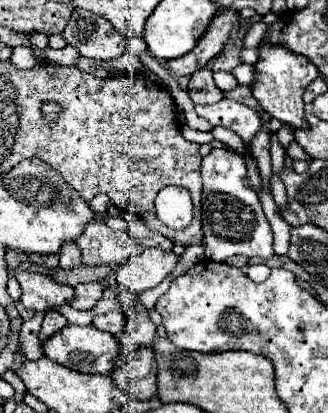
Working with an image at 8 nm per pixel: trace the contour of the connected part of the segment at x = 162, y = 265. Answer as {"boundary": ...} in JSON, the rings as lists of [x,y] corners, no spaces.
{"boundary":[[[144,249],[140,255],[130,257],[126,265],[122,265],[116,273],[108,275],[110,285],[118,285],[122,289],[130,289],[136,293],[148,291],[156,287],[178,263],[178,255],[174,251],[162,249]]]}

